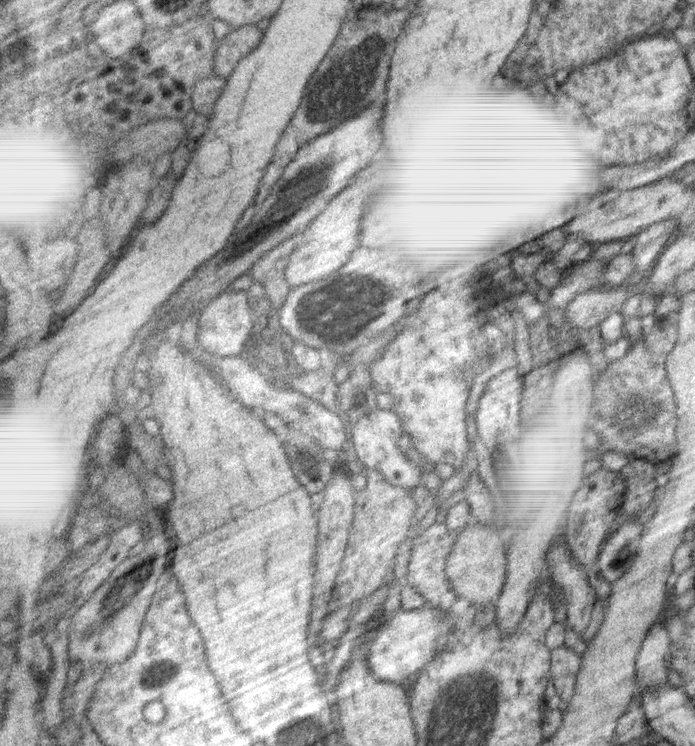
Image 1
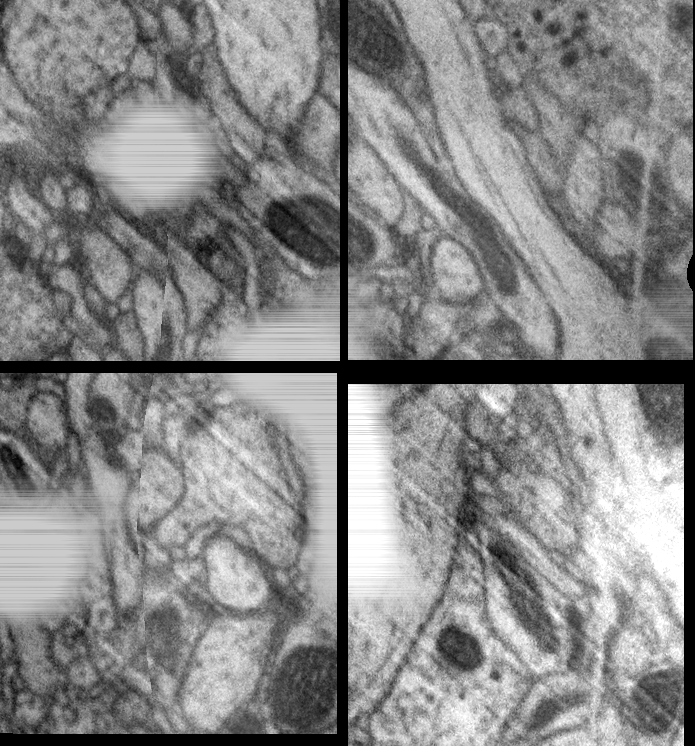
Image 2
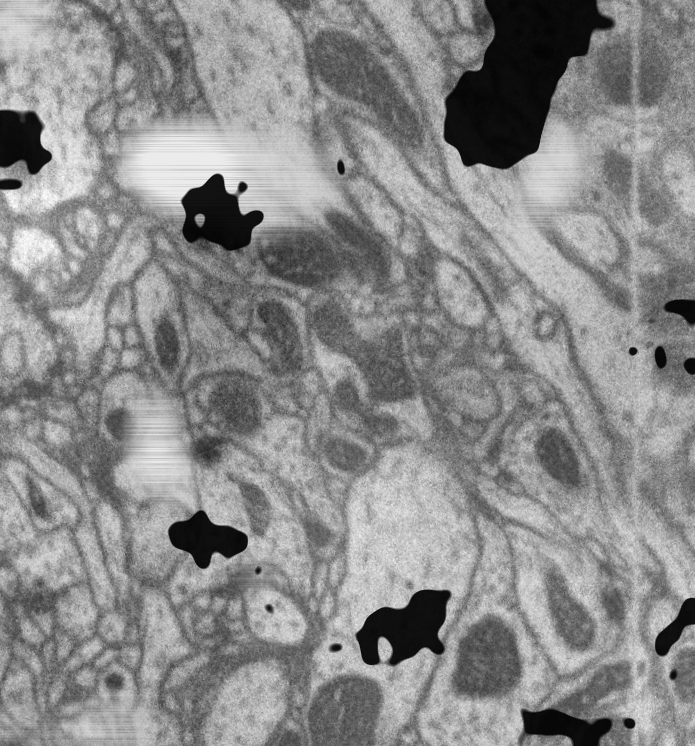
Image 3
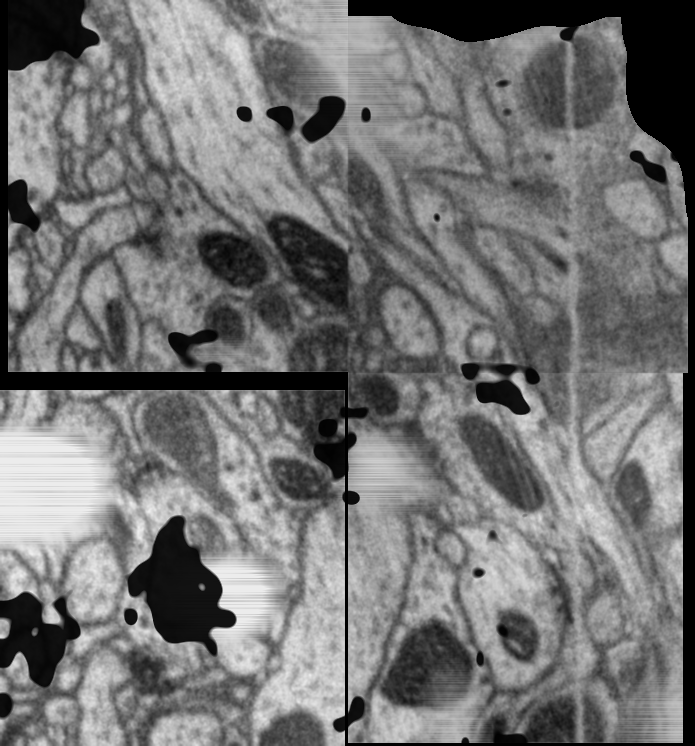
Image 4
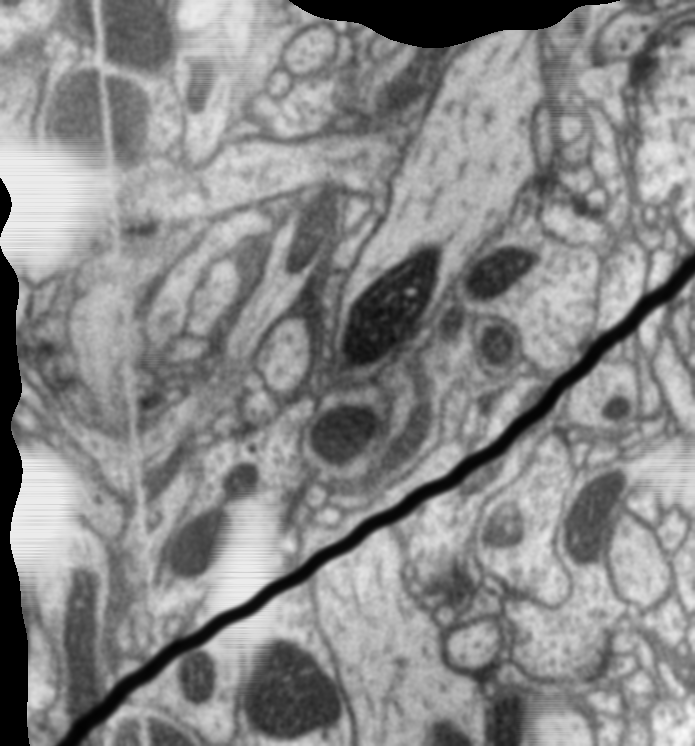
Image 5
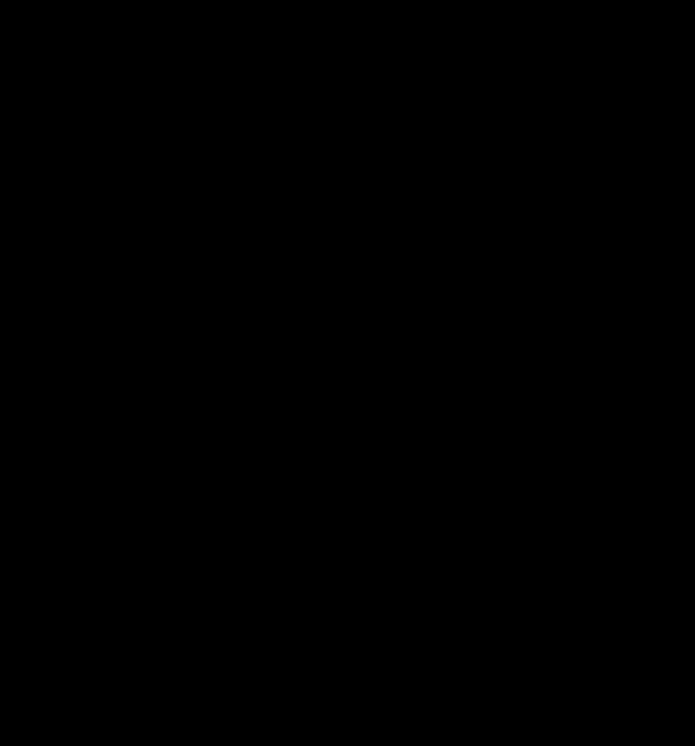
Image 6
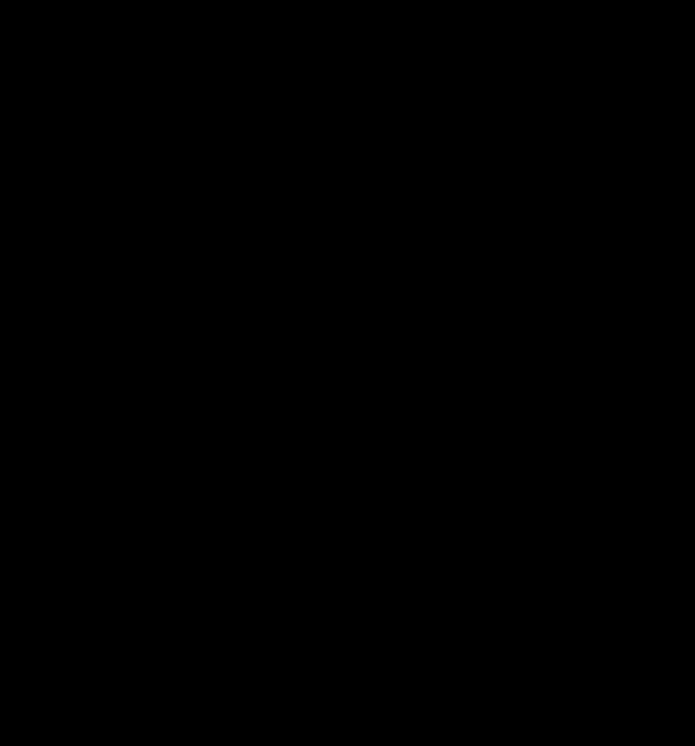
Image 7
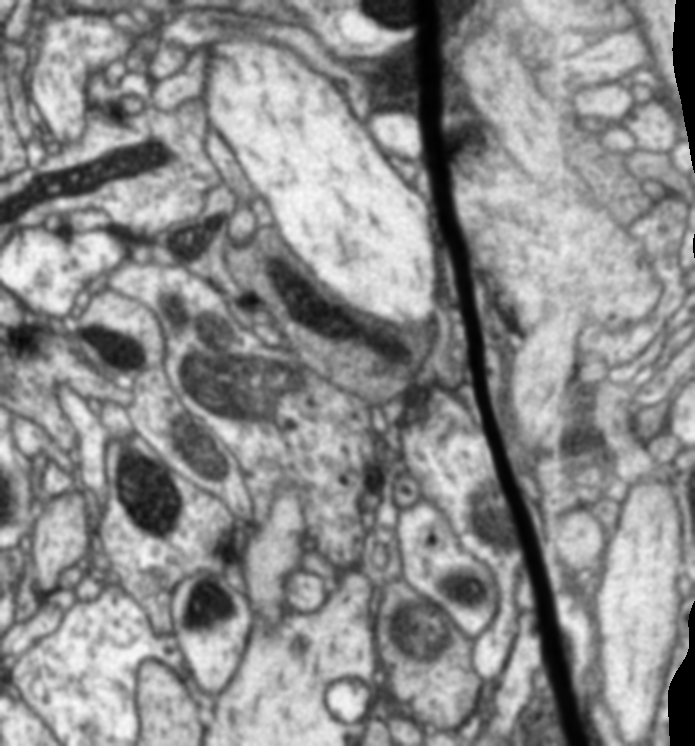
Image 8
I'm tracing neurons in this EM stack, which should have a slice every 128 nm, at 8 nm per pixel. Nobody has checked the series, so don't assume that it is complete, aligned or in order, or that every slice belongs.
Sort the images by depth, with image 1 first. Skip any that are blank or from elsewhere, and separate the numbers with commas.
1, 2, 3, 4, 5, 8

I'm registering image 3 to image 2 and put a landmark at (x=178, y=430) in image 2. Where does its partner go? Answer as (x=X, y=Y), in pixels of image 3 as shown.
(x=197, y=469)

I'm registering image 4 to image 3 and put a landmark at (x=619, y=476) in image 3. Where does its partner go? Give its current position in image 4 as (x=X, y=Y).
(x=558, y=475)

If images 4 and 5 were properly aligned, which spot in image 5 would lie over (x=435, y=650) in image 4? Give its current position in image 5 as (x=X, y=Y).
(x=283, y=675)

